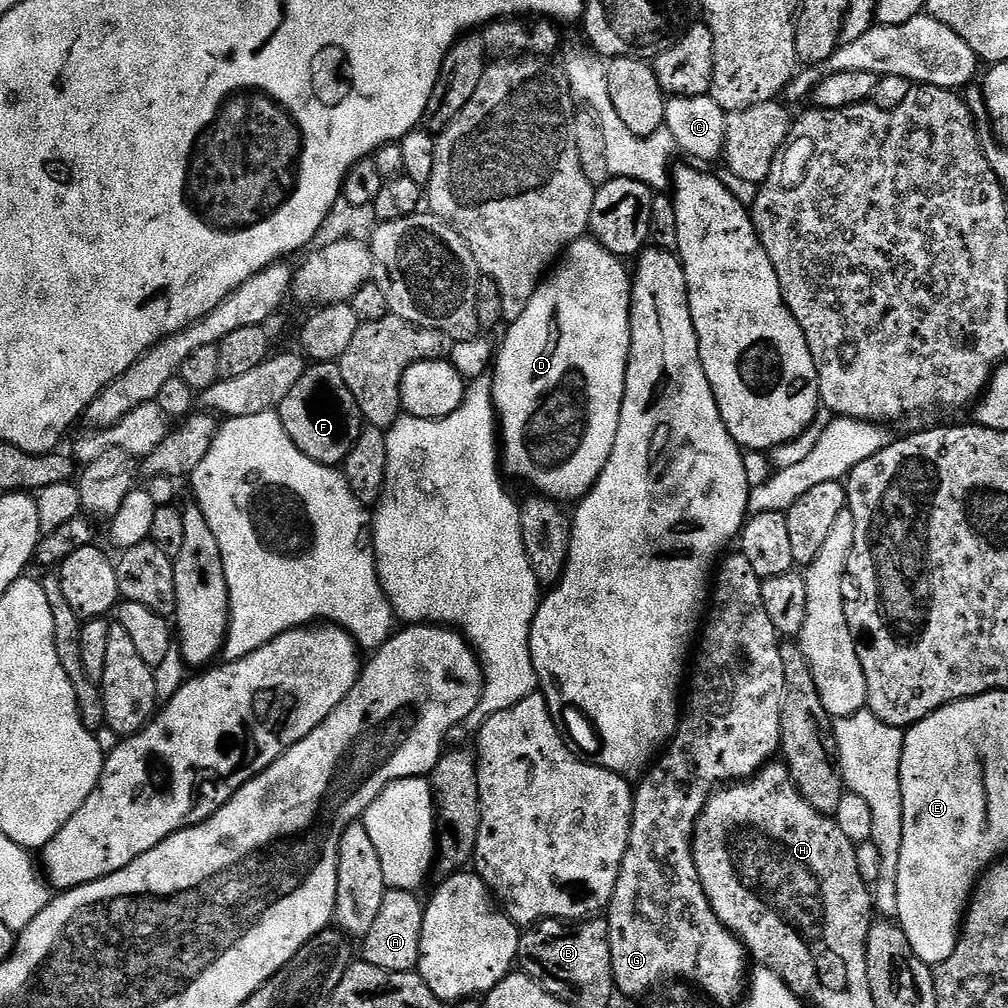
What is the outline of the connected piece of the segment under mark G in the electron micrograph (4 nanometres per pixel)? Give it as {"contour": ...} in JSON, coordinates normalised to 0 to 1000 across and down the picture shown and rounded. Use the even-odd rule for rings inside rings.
{"contour":[[[737,550],[729,551],[719,551],[708,571],[704,610],[696,623],[698,636],[695,639],[693,636],[688,651],[690,668],[685,671],[687,684],[681,687],[675,720],[654,753],[639,767],[634,775],[635,782],[633,778],[627,792],[625,831],[607,894],[601,902],[605,950],[611,983],[616,989],[639,988],[658,972],[679,972],[675,974],[682,974],[691,981],[694,979],[699,984],[695,985],[707,997],[733,997],[740,980],[744,945],[738,939],[738,934],[729,929],[706,902],[687,846],[687,828],[690,826],[690,816],[706,787],[715,780],[749,770],[769,751],[766,749],[774,746],[778,695],[776,632],[756,599],[754,571],[748,569],[748,562],[740,558]]]}

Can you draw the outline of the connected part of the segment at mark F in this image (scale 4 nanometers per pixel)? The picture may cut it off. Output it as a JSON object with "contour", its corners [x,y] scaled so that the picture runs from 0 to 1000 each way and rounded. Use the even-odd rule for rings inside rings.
{"contour":[[[333,359],[307,360],[300,375],[292,379],[288,391],[284,391],[278,400],[276,412],[292,442],[296,442],[304,454],[312,454],[312,458],[326,462],[340,461],[362,425],[361,412],[357,410],[355,399],[351,399],[351,391],[347,391],[347,383],[343,383],[337,362]]]}

